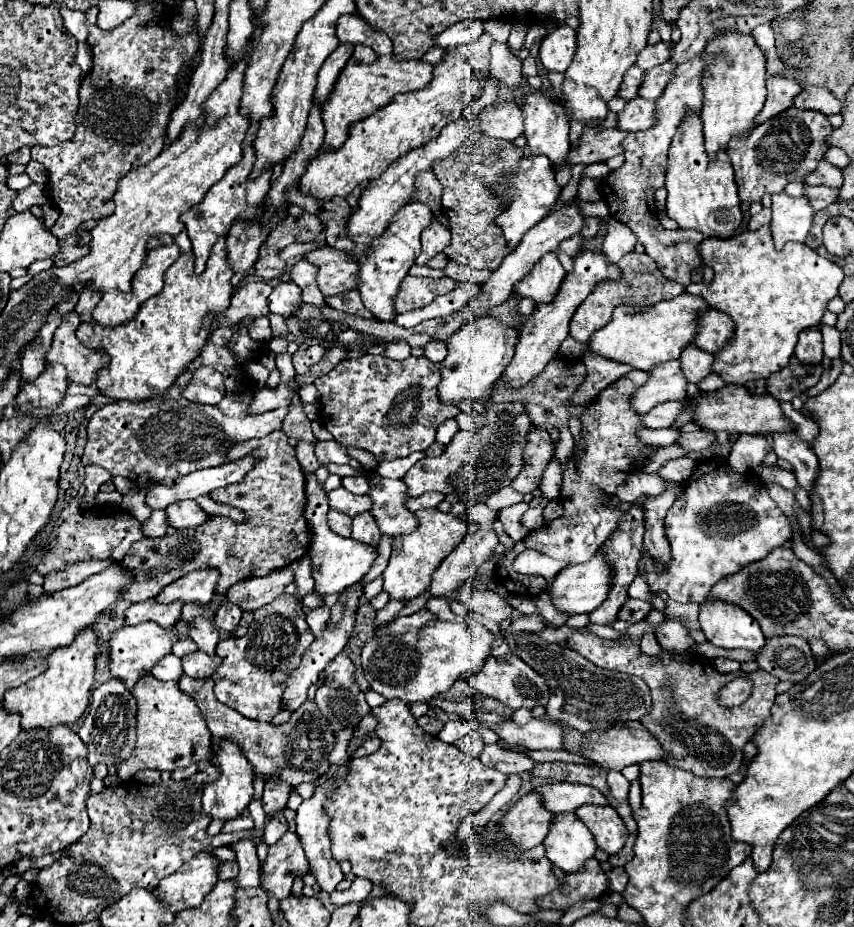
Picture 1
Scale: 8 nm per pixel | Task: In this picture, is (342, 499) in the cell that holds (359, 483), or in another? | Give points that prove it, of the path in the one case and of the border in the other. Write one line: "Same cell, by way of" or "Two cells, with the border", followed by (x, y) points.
Two cells, with the border (342, 485), (346, 490), (352, 492), (352, 494), (368, 495)

